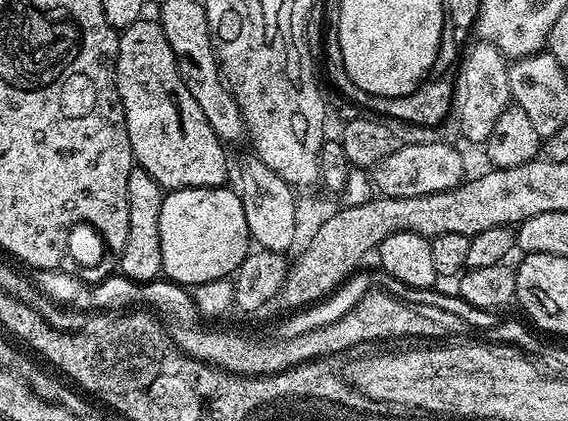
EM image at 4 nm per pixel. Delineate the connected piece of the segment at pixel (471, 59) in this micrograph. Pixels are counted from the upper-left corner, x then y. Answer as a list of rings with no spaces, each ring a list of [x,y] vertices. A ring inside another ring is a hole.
[[[476,40],[468,51],[463,51],[454,70],[452,109],[454,119],[460,125],[460,134],[466,141],[477,144],[487,142],[498,116],[502,116],[502,112],[512,102],[509,65],[509,59],[497,46],[483,40]]]

